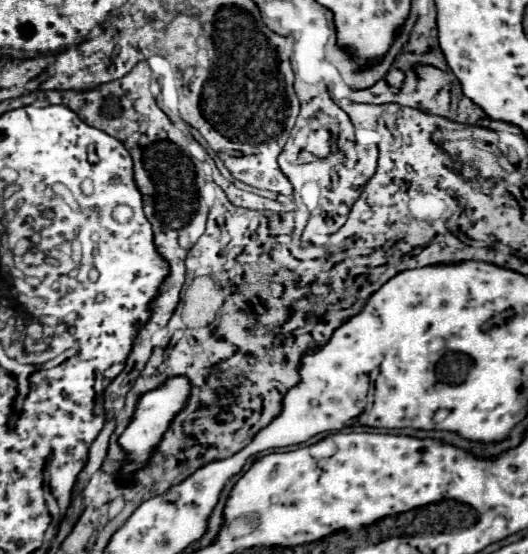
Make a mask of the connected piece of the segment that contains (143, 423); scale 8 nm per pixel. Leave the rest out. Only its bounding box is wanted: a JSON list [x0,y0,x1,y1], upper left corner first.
[119,376,189,478]

